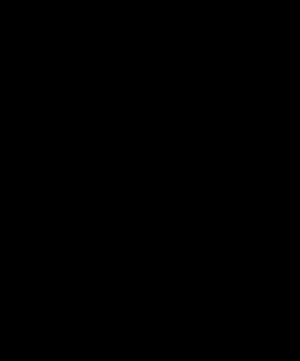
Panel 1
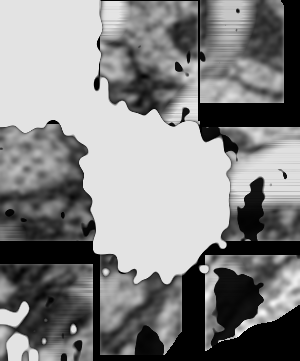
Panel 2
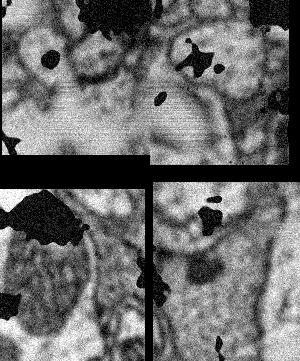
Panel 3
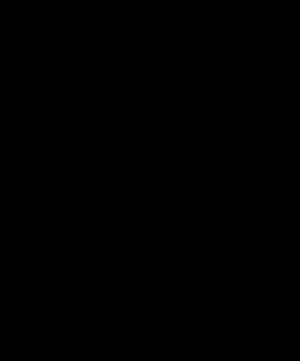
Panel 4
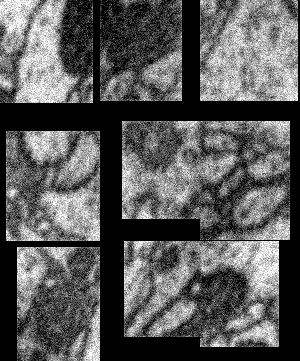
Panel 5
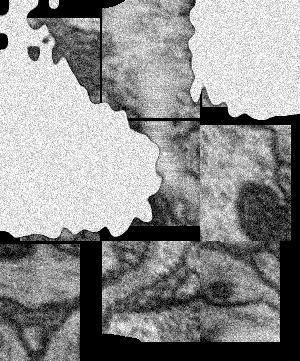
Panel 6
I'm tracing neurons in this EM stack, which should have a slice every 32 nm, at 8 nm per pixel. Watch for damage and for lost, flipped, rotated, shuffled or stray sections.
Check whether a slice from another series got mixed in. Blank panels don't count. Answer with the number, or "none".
3

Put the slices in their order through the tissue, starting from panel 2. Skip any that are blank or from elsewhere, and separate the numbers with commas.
2, 6, 5

